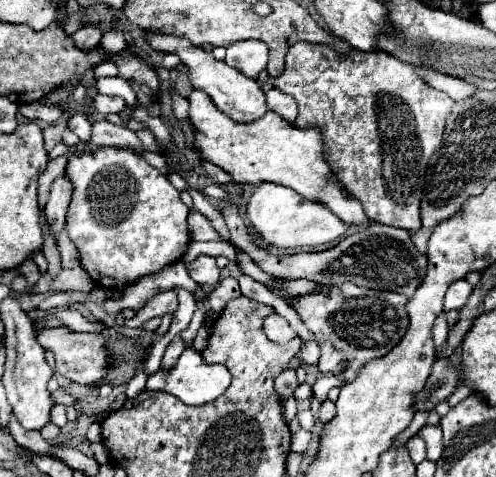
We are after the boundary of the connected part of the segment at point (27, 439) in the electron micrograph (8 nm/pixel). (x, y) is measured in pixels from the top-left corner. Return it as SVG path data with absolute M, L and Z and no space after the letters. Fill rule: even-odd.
M11 416L11 420L9 420L9 432L11 432L13 438L15 438L21 446L25 446L27 450L33 450L33 452L39 452L39 454L49 450L49 444L41 438L39 430L25 430L25 428L17 422L17 418L13 418L13 416Z

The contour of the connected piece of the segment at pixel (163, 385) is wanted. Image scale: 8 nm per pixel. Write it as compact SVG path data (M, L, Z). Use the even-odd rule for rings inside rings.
M193 348L183 350L177 366L173 370L159 370L157 374L147 378L147 388L149 390L161 390L161 392L169 392L173 396L177 396L181 402L185 404L207 404L213 402L215 398L219 398L231 384L231 374L229 370L225 370L225 366L221 364L207 364L203 362L201 354L195 352Z

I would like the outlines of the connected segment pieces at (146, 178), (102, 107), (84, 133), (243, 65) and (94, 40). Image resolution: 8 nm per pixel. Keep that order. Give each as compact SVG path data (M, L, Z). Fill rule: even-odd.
M97 148L91 154L69 156L67 176L73 182L73 198L67 212L67 232L81 254L81 266L89 272L93 282L101 288L113 290L129 286L147 274L177 262L189 246L187 216L189 208L181 202L179 190L167 180L167 176L145 162L133 150Z
M97 94L95 98L93 98L93 108L95 108L95 112L99 112L99 114L121 114L125 108L127 108L127 104L125 104L125 100L123 98L113 98L113 96L103 96L103 94Z
M75 114L75 116L71 116L71 118L69 118L69 124L67 124L67 126L77 134L77 138L79 138L79 140L83 140L83 142L87 142L87 140L89 140L91 120L87 120L87 116L83 116L83 114Z
M243 40L235 42L227 48L225 62L237 70L241 70L249 78L257 78L261 70L265 70L269 60L269 50L265 42L259 40Z
M83 26L73 34L73 42L79 50L95 50L101 42L101 26Z

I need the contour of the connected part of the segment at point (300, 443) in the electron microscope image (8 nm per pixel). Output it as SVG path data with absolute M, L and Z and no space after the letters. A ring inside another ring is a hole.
M300 429L291 435L290 451L294 453L305 453L311 441L311 435L304 429Z

